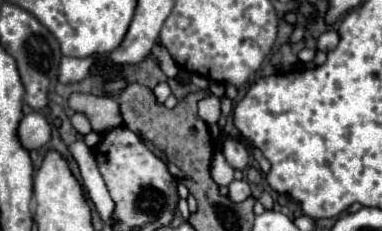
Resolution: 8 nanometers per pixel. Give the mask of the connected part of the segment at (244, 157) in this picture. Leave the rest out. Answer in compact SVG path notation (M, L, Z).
M224 137L224 141L222 141L222 153L224 153L226 161L234 169L246 169L250 155L248 155L248 149L246 149L244 143L240 143L240 141L232 139L232 137Z

